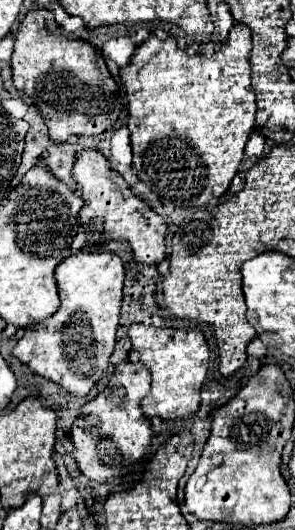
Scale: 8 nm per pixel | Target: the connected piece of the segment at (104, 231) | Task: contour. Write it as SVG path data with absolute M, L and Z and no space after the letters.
M91 148L83 150L73 166L73 180L81 188L83 208L79 212L79 220L85 228L89 244L101 244L107 240L127 240L133 248L135 260L145 266L157 266L167 258L165 220L159 214L155 214L143 200L131 194L125 180L109 168L103 154Z

